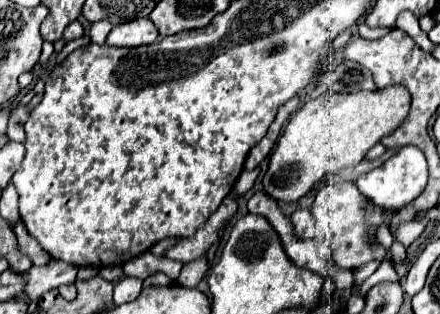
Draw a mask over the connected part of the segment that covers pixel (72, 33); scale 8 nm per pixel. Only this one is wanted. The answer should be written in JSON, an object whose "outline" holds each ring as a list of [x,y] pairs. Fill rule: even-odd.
{"outline":[[[73,21],[73,23],[69,23],[69,25],[65,27],[65,33],[61,35],[61,39],[63,39],[63,41],[71,41],[71,39],[77,39],[77,37],[81,37],[81,35],[83,35],[81,23],[79,23],[79,21]]]}

